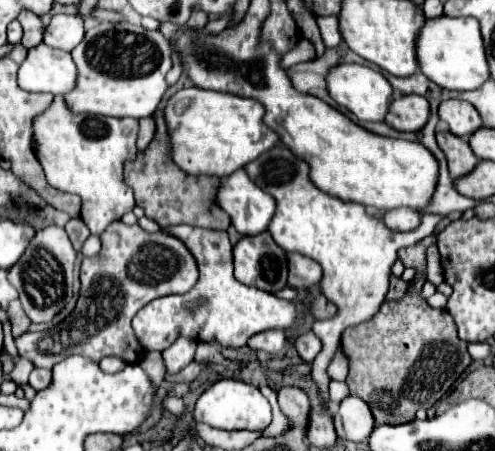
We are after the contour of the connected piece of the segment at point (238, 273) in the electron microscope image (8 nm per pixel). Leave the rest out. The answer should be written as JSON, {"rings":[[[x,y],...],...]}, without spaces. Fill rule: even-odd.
{"rings":[[[268,232],[244,236],[232,250],[234,276],[246,286],[278,292],[286,286],[288,260]]]}

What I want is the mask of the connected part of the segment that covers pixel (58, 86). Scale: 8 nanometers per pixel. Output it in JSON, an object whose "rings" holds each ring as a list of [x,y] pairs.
{"rings":[[[38,44],[28,50],[18,70],[18,86],[26,92],[50,92],[62,96],[76,84],[76,66],[70,52]]]}

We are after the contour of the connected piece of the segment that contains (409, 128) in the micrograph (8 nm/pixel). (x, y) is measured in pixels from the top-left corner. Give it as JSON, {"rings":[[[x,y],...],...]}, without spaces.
{"rings":[[[398,96],[384,118],[388,126],[400,132],[420,132],[428,120],[428,100],[420,96]]]}

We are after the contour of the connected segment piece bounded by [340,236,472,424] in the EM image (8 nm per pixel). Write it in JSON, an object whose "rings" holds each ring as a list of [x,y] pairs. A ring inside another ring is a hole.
{"rings":[[[428,236],[408,248],[398,250],[398,258],[402,260],[404,266],[420,268],[420,272],[410,282],[406,294],[400,300],[384,302],[380,312],[374,318],[370,318],[368,322],[362,322],[360,326],[352,326],[344,330],[342,340],[340,340],[344,352],[350,358],[350,372],[346,378],[350,394],[362,398],[370,406],[370,412],[376,424],[412,422],[420,408],[424,410],[432,408],[442,396],[446,396],[452,390],[454,382],[466,372],[472,360],[466,350],[466,342],[458,338],[456,324],[452,316],[448,314],[448,310],[436,310],[428,306],[426,300],[420,296],[420,284],[424,284],[426,280],[426,248],[434,242],[436,242],[436,236]]]}

